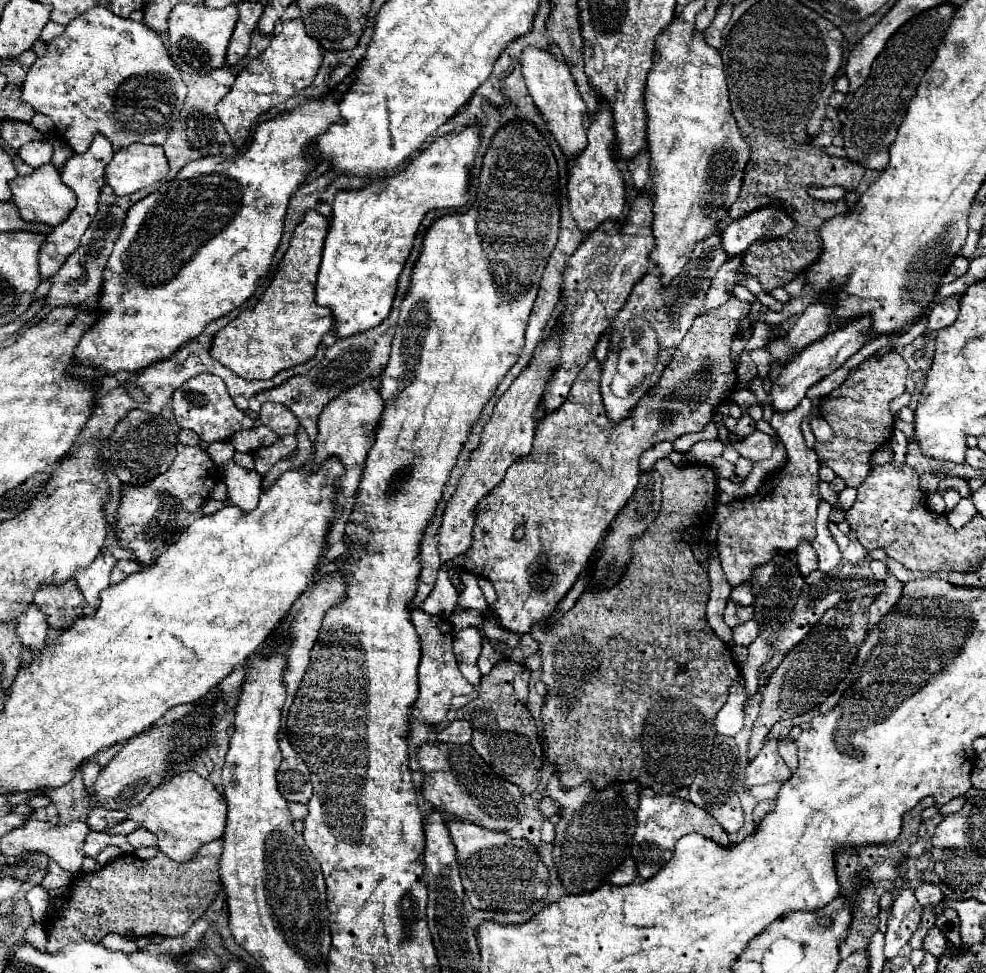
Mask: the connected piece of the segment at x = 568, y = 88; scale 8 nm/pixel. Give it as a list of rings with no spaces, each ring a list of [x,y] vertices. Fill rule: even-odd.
[[[528,46],[522,52],[522,74],[526,80],[528,92],[536,108],[546,118],[548,130],[560,142],[568,160],[572,160],[576,154],[580,154],[582,148],[586,148],[586,126],[590,124],[586,114],[586,102],[582,100],[582,94],[578,92],[576,80],[570,70],[572,66],[564,58],[556,58],[550,50]]]

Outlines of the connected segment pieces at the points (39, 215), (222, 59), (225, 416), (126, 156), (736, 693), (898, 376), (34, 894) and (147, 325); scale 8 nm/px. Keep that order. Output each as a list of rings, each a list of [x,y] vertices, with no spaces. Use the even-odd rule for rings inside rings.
[[[44,164],[40,168],[36,168],[32,174],[28,176],[18,176],[10,182],[12,188],[12,196],[14,196],[14,204],[20,210],[20,216],[24,220],[30,222],[42,222],[42,224],[50,224],[56,226],[60,224],[76,206],[76,194],[72,188],[68,188],[62,182],[60,170],[52,164]]]
[[[178,4],[168,20],[170,34],[170,56],[176,62],[178,70],[186,74],[206,76],[216,68],[226,64],[226,50],[230,36],[234,32],[234,24],[238,20],[236,6],[226,6],[220,10],[206,8],[204,4]]]
[[[198,374],[198,376],[190,378],[186,384],[182,384],[182,388],[174,390],[172,406],[174,406],[176,424],[180,428],[194,430],[208,444],[216,442],[216,440],[228,440],[238,430],[254,428],[254,424],[256,424],[256,420],[250,414],[246,414],[234,406],[234,400],[230,398],[226,384],[222,382],[222,378],[218,378],[214,374]]]
[[[130,144],[114,154],[106,166],[106,182],[118,196],[132,194],[168,174],[168,158],[162,146]]]
[[[740,676],[740,682],[732,688],[732,696],[730,696],[728,704],[716,716],[718,734],[736,736],[742,730],[742,722],[744,722],[742,704],[746,702],[746,698],[748,696],[746,696],[746,690],[744,690],[744,678]]]
[[[898,352],[870,356],[858,368],[850,370],[840,388],[820,400],[820,416],[832,426],[836,438],[834,442],[822,446],[822,450],[816,450],[816,454],[824,466],[830,466],[836,476],[846,482],[846,486],[858,488],[858,484],[862,484],[862,480],[870,474],[870,460],[874,450],[890,440],[894,432],[890,402],[906,390],[906,372],[908,366]]]
[[[36,884],[28,894],[26,894],[26,900],[30,902],[30,908],[32,908],[32,916],[36,922],[40,922],[46,914],[46,908],[48,908],[48,890],[42,886],[42,884]]]
[[[332,94],[322,96],[274,120],[262,122],[246,154],[194,160],[186,164],[174,180],[168,180],[128,210],[124,228],[102,274],[96,310],[98,320],[86,330],[74,352],[78,366],[90,366],[110,376],[122,370],[142,372],[156,362],[168,360],[178,348],[202,334],[212,320],[230,314],[256,292],[280,244],[286,204],[298,184],[314,168],[310,158],[306,158],[306,144],[340,120],[336,100],[338,98]]]

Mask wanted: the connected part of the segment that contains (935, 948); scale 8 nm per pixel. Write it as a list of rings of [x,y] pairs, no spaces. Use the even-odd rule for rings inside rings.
[[[934,926],[934,928],[926,934],[924,944],[922,944],[922,950],[930,952],[930,954],[934,954],[934,956],[940,956],[940,952],[944,950],[944,946],[946,946],[946,938],[944,938],[942,932]]]

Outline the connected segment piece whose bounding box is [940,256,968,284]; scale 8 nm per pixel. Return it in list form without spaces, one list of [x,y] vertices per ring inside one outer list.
[[[956,256],[956,260],[952,260],[952,264],[948,266],[946,274],[942,274],[942,276],[940,276],[940,284],[942,284],[942,282],[952,282],[952,280],[960,278],[960,276],[962,276],[962,274],[966,274],[966,272],[968,272],[968,260],[964,260],[964,258]]]

